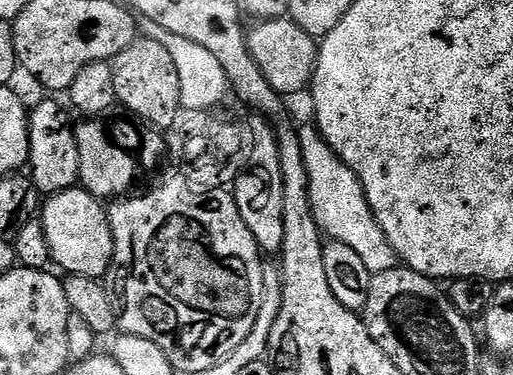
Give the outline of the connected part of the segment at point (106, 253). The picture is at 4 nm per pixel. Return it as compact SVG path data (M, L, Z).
M80 185L69 187L44 200L39 222L45 231L52 262L58 263L62 272L92 279L108 276L109 263L113 260L113 231L109 228L109 213L102 200Z

